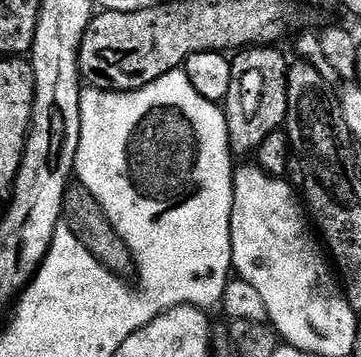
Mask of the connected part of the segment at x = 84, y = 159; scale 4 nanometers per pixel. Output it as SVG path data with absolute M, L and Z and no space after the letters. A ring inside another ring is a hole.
M182 68L167 73L161 79L149 83L140 89L134 89L132 93L113 93L110 89L84 88L80 95L81 131L79 153L76 155L75 173L77 181L99 200L98 207L118 230L120 236L127 241L134 256L137 258L141 269L147 272L151 280L151 293L163 304L163 307L176 305L198 305L200 309L210 310L210 305L215 305L227 296L227 287L233 280L233 252L231 249L231 223L235 212L235 178L233 176L233 133L227 130L227 117L222 113L220 106L214 101L205 99L195 89L191 78ZM151 111L151 121L147 121L145 133L141 133L143 141L127 141L135 123L143 121L145 115Z

